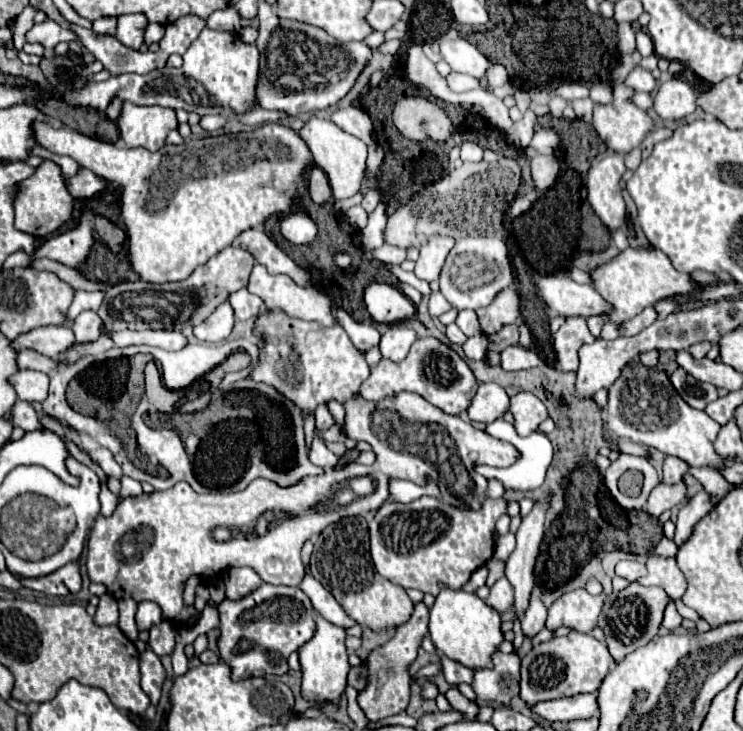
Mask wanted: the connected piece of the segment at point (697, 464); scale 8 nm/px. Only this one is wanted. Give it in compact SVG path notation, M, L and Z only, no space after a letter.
M632 360L622 376L610 386L610 402L606 404L606 424L608 430L620 438L628 438L632 442L638 444L646 444L652 446L664 454L676 456L680 460L684 460L686 464L694 466L694 468L714 468L714 470L724 470L724 458L716 452L714 442L718 436L718 422L714 422L706 412L702 410L694 410L690 408L674 390L674 386L670 384L668 376L664 372L650 372L646 368L642 368L638 364L638 360Z

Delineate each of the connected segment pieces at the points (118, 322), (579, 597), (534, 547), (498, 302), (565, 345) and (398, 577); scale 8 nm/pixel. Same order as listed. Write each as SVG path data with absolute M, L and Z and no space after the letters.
M228 246L210 258L206 264L198 266L186 280L152 284L152 282L120 282L106 290L102 302L102 322L108 334L118 330L180 330L190 332L194 324L200 324L210 312L228 298L230 292L240 290L248 284L250 268L256 264L254 256L246 250Z
M586 590L568 592L548 608L546 628L556 630L560 626L572 626L578 632L588 632L596 624L600 608L600 600Z
M534 504L532 512L522 520L516 532L516 550L506 560L506 578L516 590L514 608L520 618L528 608L530 594L534 588L534 562L544 536L544 512L546 504Z
M516 286L506 288L506 292L500 292L496 296L494 304L490 304L486 308L478 308L476 314L478 314L480 328L486 336L500 332L504 328L504 324L512 324L512 322L516 322L516 318L520 318L518 288Z
M580 316L566 318L560 330L554 334L554 350L556 350L556 366L564 372L578 368L578 350L582 344L590 344L596 338L590 334L586 320Z
M422 496L410 504L386 502L368 526L376 572L392 584L418 588L434 596L438 596L440 584L460 590L470 580L470 574L492 556L494 524L504 510L504 498L488 498L478 512L452 508L432 496Z

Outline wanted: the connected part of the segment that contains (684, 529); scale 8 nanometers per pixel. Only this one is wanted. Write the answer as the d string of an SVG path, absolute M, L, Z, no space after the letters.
M704 490L698 492L694 498L688 500L688 504L680 510L678 520L676 520L676 534L674 534L676 546L682 546L682 544L690 538L694 524L696 524L702 516L706 516L712 508L714 508L714 504L708 500L708 494L706 494Z

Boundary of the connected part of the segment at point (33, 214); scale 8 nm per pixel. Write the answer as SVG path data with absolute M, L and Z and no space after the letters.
M42 160L33 176L14 186L14 212L16 212L16 228L28 232L32 236L48 236L58 230L70 216L74 208L74 198L64 186L61 168L52 160Z

